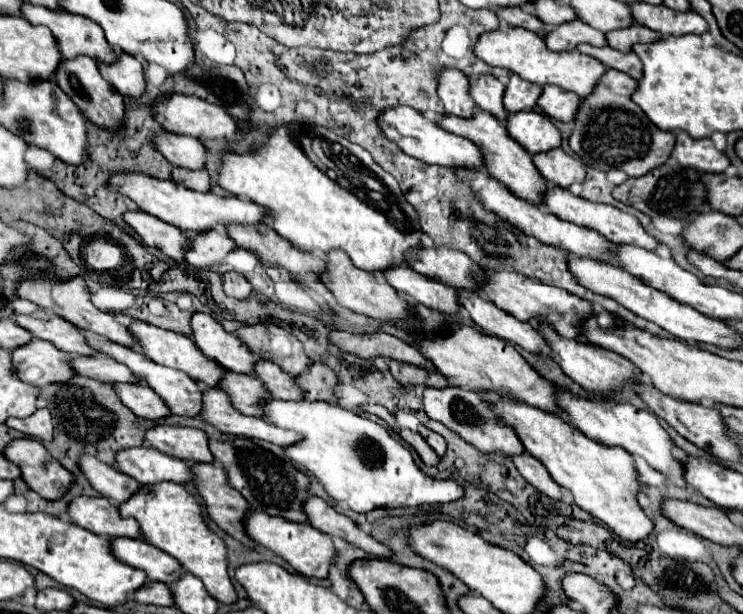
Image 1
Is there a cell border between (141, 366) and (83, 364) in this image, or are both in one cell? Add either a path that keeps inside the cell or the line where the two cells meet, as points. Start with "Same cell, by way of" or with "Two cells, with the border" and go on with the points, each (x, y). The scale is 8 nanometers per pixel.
Two cells, with the border (95, 352), (106, 354), (118, 363), (123, 363), (126, 367), (130, 368), (130, 371), (138, 379), (141, 379), (141, 382)

